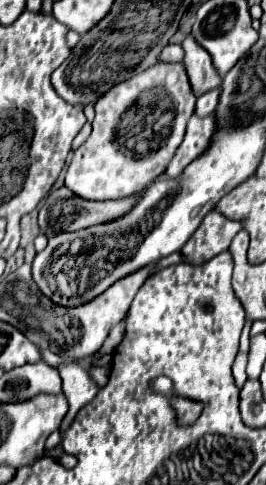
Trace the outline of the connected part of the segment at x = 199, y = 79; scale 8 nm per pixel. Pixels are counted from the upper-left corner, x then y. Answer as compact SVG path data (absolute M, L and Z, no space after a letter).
M190 34L184 38L182 48L186 52L184 68L186 68L186 74L190 78L194 94L200 96L204 92L216 88L220 84L220 76L212 64L210 54Z

